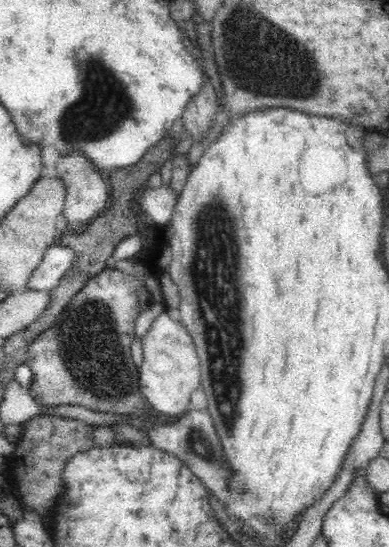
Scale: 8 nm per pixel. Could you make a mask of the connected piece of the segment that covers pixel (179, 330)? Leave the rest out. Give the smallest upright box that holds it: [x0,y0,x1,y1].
[139,311,200,417]

